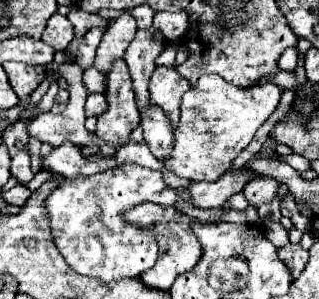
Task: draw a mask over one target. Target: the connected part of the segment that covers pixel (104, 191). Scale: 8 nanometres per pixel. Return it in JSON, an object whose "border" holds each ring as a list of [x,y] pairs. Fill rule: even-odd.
{"border":[[[125,163],[91,177],[65,179],[47,197],[51,233],[57,251],[79,275],[89,275],[105,283],[123,277],[139,277],[155,265],[159,245],[153,230],[129,225],[123,219],[123,213],[145,201],[173,205],[179,201],[179,193],[163,183],[159,171],[135,163]]]}

